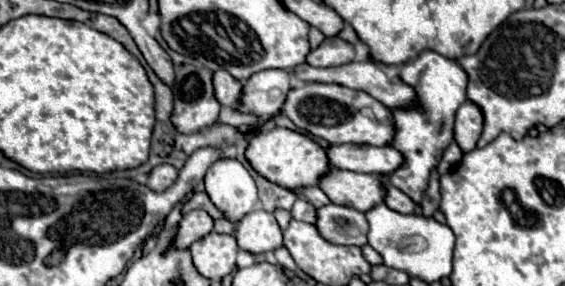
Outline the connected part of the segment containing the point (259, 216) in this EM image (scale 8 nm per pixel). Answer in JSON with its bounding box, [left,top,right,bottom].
[236,210,282,254]

